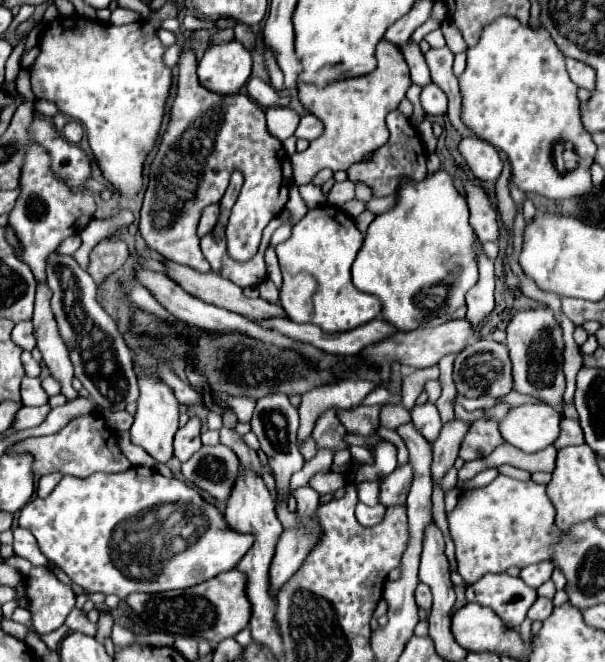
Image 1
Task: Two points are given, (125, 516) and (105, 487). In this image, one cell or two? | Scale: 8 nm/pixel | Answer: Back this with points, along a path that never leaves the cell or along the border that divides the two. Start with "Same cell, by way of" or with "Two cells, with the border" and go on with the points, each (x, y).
Same cell, by way of (111, 502)

